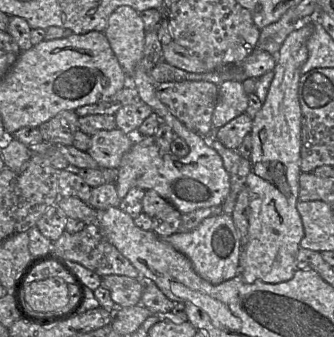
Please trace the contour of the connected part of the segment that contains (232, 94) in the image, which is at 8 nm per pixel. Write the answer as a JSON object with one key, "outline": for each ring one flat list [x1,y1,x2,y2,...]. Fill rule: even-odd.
{"outline":[[226,81,220,84,217,103,212,115,213,128,219,129,234,118,245,113,248,106,248,94,242,83]]}

